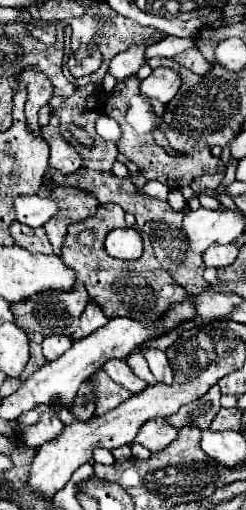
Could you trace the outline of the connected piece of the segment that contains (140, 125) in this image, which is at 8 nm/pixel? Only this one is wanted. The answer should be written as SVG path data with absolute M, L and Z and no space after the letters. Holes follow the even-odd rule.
M128 77L124 81L118 81L112 89L112 93L108 95L106 99L106 107L104 107L104 113L114 119L120 129L122 129L122 135L118 139L118 151L122 155L126 155L132 163L136 163L136 159L140 159L138 169L140 173L150 181L164 181L166 187L170 189L178 189L178 187L184 187L184 185L190 185L194 177L200 177L204 174L212 174L218 172L224 172L225 166L220 158L214 157L211 153L211 148L202 140L189 135L178 133L169 127L162 119L152 111L152 105L150 105L150 99L144 97L140 93L140 79L138 77ZM154 127L161 127L167 136L170 147L179 153L182 153L180 157L174 157L174 155L168 155L162 147L158 147L152 139L152 129Z

